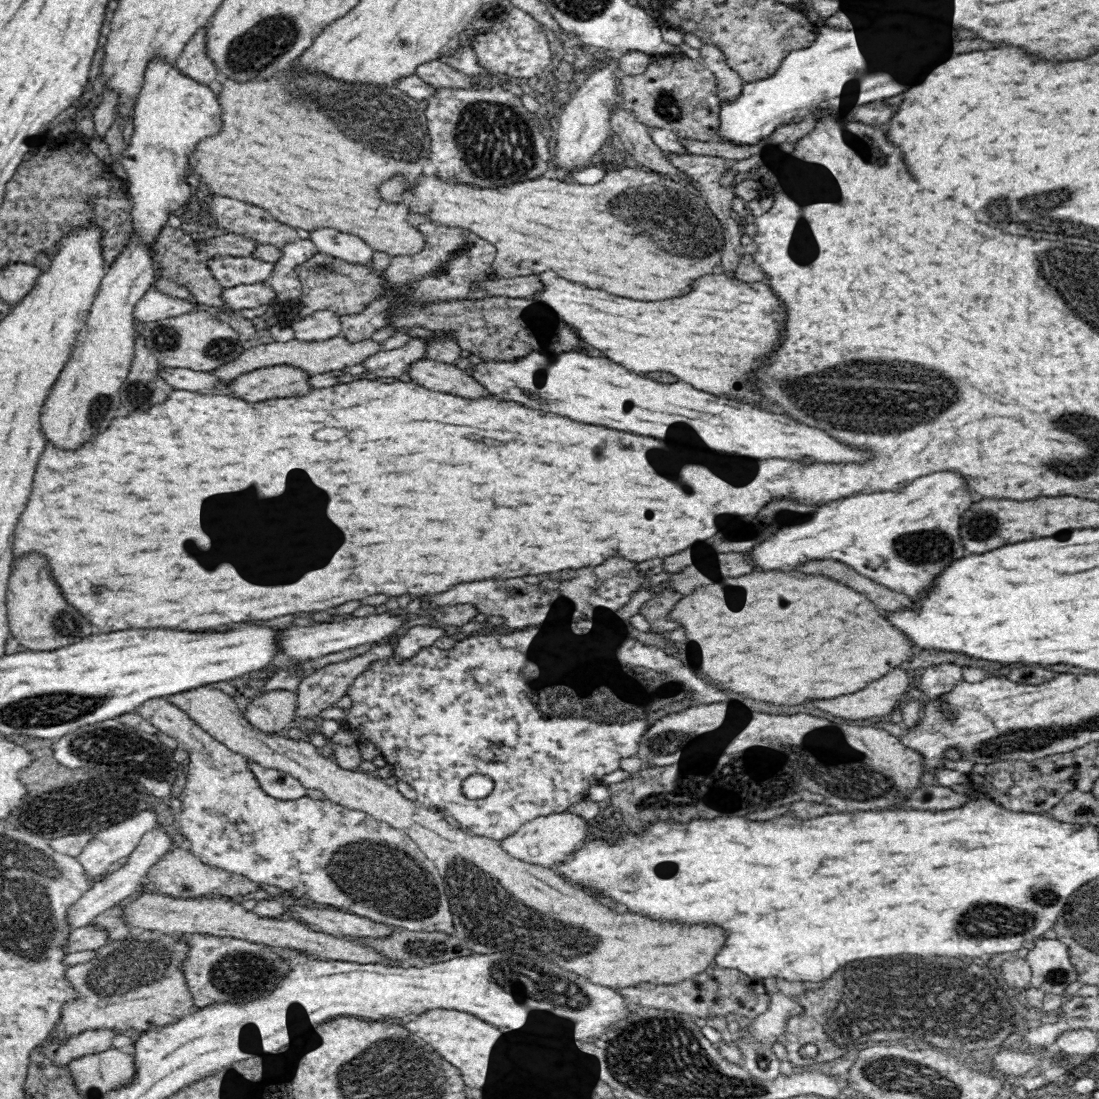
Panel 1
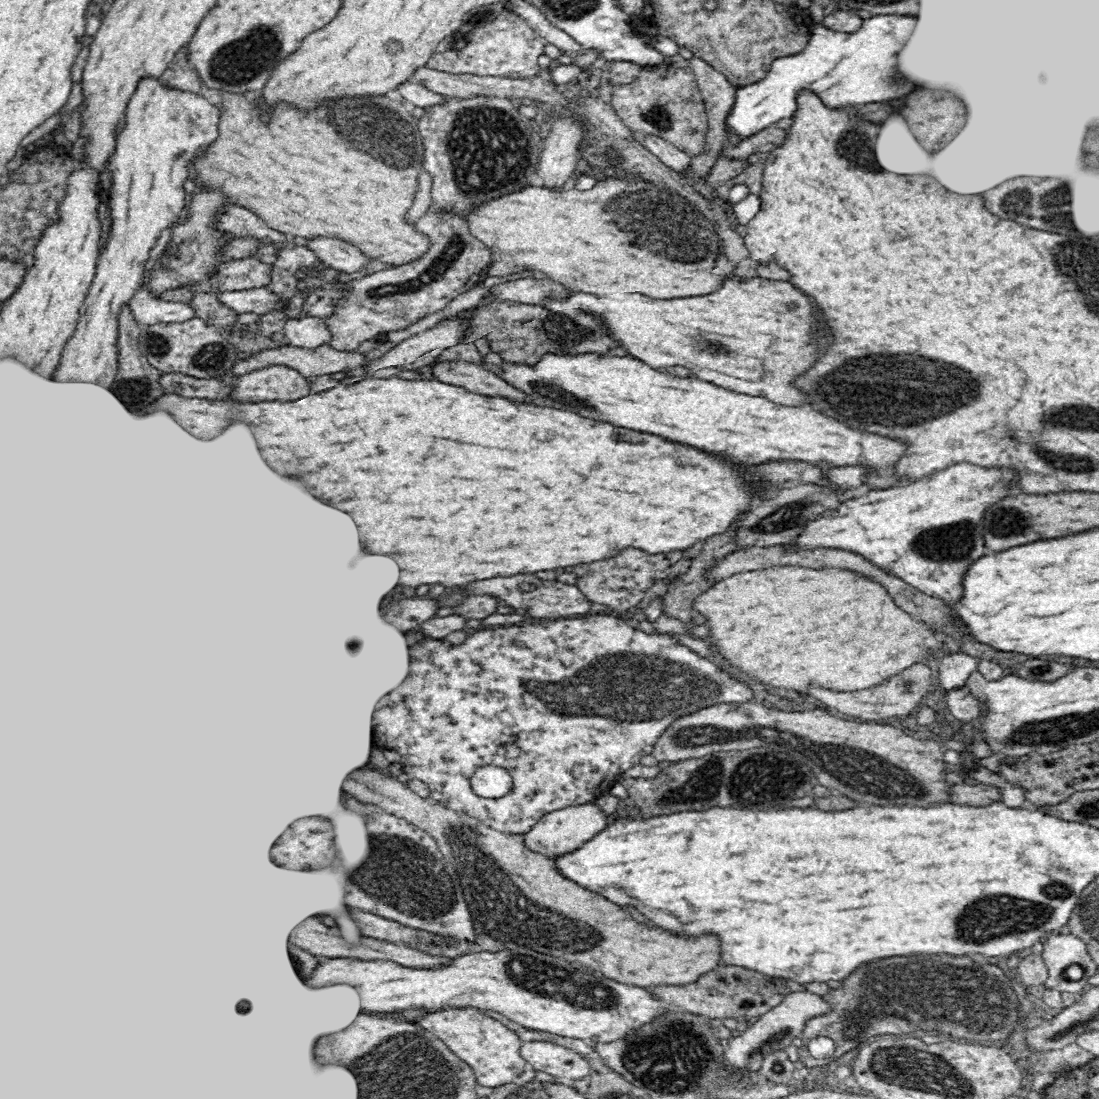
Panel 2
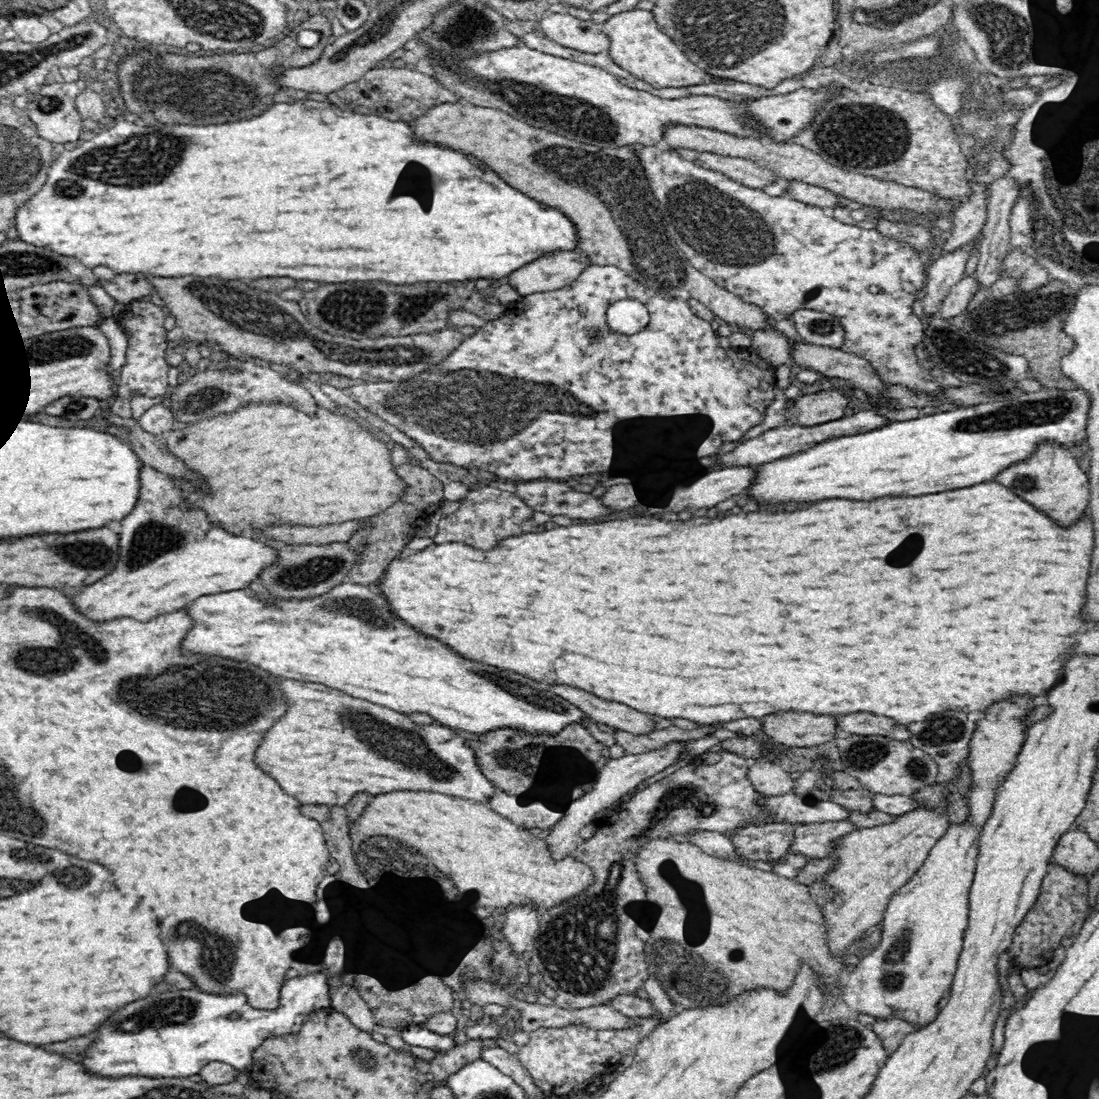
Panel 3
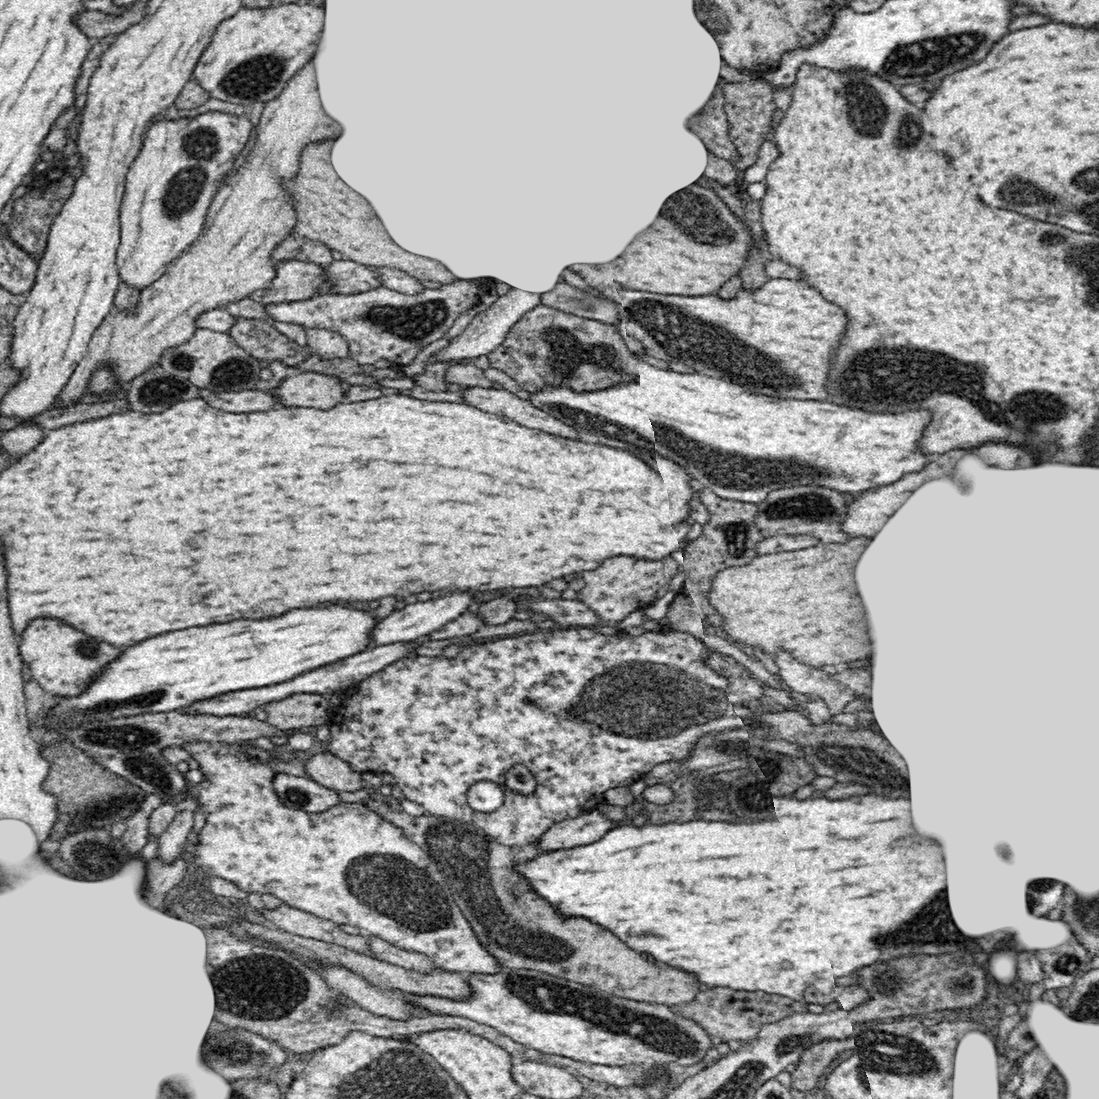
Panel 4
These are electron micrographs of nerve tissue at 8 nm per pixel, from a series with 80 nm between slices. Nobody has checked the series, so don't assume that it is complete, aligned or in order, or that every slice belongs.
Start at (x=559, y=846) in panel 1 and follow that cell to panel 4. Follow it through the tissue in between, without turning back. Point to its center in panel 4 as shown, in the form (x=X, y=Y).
(x=588, y=830)

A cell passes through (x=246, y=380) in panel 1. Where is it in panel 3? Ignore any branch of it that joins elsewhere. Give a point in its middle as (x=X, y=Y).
(x=803, y=730)

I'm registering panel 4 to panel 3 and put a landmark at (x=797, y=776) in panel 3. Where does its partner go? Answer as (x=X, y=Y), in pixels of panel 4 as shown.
(x=297, y=344)

